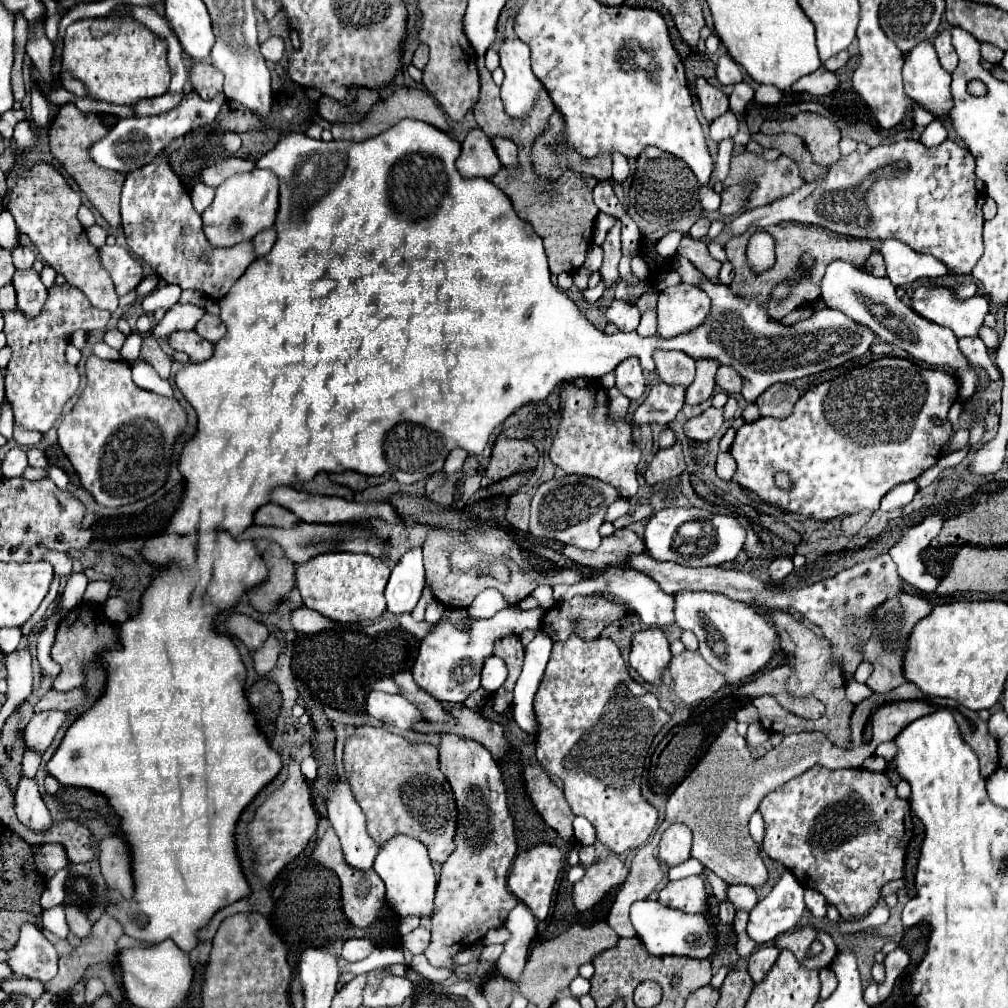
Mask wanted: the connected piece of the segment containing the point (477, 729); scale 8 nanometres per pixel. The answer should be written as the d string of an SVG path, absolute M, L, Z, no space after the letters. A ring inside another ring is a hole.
M467 706L445 708L445 712L449 712L449 716L453 716L453 722L433 724L429 720L419 720L417 724L413 724L413 728L419 732L437 732L437 734L455 732L459 736L471 738L471 740L483 744L493 754L495 760L501 760L501 756L507 752L509 744L503 736L503 728L497 722L485 720L479 712L475 712Z

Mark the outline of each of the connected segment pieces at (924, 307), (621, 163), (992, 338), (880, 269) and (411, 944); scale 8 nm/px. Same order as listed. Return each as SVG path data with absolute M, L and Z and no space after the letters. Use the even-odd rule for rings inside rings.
M919 286L915 292L913 292L913 310L939 324L939 326L945 326L949 330L953 330L955 336L963 338L963 336L969 336L969 338L977 338L979 336L979 330L983 326L983 318L989 314L991 310L991 304L985 296L971 296L969 300L961 300L953 288L949 286L935 286L935 288L925 288L925 286Z
M611 152L611 158L613 158L613 176L611 180L617 180L617 182L623 182L629 174L629 164L627 164L627 158L617 154L617 152Z
M983 328L983 330L981 330L981 340L985 342L985 346L987 346L991 352L995 352L995 350L999 348L999 334L997 334L995 330L991 330L991 328Z
M877 250L871 252L871 256L869 256L867 264L865 264L865 270L869 274L873 274L873 276L885 276L885 264L883 264L883 258L881 258L881 254Z
M421 924L417 930L413 930L403 938L403 944L411 954L423 954L423 950L429 946L429 936L431 936L429 928Z

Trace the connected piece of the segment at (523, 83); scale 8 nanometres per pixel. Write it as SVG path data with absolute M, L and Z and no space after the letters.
M505 40L499 50L505 80L501 84L501 100L511 118L525 118L539 100L541 82L529 66L529 46L521 40Z

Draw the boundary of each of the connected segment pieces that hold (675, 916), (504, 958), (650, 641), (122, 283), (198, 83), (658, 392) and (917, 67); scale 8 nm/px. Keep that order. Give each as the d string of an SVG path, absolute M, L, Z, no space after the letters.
M639 900L631 906L631 924L637 932L637 938L653 956L677 954L691 958L709 958L713 952L721 950L719 934L707 914L685 914L681 910L665 908L657 900Z
M519 902L509 912L505 928L511 932L511 938L505 942L503 954L497 960L497 970L509 980L517 980L527 962L529 946L535 940L537 918L529 912L529 908L525 908L525 904Z
M647 628L631 636L629 664L651 684L659 684L663 670L671 660L669 642L661 628Z
M103 246L99 248L99 258L103 268L115 282L119 296L131 292L143 280L143 266L131 258L131 254L121 246Z
M209 62L193 64L189 78L191 78L193 90L203 94L203 98L213 98L223 90L223 74L217 72Z
M665 382L651 388L645 402L631 416L631 424L669 424L685 404L685 386L669 386Z
M921 42L905 54L903 84L907 96L923 104L933 116L943 116L949 110L951 74L941 68L931 42Z

